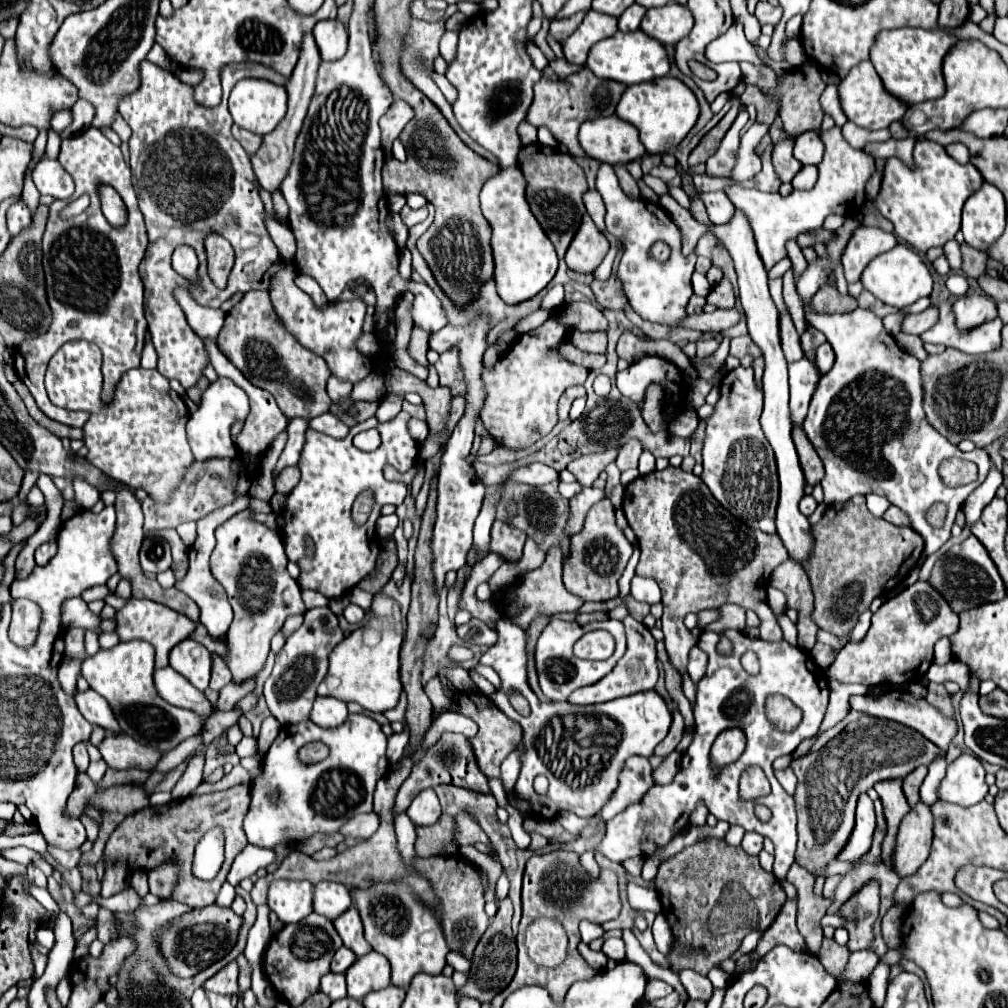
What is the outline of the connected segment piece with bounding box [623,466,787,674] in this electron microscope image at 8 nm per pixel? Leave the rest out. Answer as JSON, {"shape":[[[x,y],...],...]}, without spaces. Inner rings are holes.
{"shape":[[[673,466],[633,480],[625,488],[623,512],[641,550],[637,574],[655,578],[663,592],[665,650],[669,664],[679,674],[687,670],[687,654],[697,644],[683,624],[689,612],[697,614],[727,602],[737,604],[759,616],[761,640],[783,640],[781,626],[767,604],[769,576],[787,560],[787,548],[777,534],[749,528],[713,498],[699,476]]]}

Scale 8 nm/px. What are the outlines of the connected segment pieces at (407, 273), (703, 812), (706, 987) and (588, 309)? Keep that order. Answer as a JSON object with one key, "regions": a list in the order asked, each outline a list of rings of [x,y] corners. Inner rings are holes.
{"regions":[[[[401,250],[401,254],[399,254],[399,274],[405,280],[411,278],[411,252],[409,250]]],[[[703,802],[693,810],[691,814],[691,818],[689,818],[689,823],[691,826],[703,826],[705,824],[705,820],[707,820],[707,816],[709,816],[709,810],[703,806]]],[[[683,970],[683,972],[679,972],[679,978],[691,1000],[709,1002],[709,998],[713,996],[713,984],[709,982],[707,976],[695,974],[693,970]]],[[[573,302],[559,308],[559,314],[543,326],[519,336],[515,346],[497,360],[493,370],[483,370],[487,400],[481,420],[501,448],[523,450],[545,438],[557,424],[557,402],[569,386],[583,384],[587,370],[563,360],[551,348],[561,344],[571,330],[607,330],[601,310],[589,302]]]]}

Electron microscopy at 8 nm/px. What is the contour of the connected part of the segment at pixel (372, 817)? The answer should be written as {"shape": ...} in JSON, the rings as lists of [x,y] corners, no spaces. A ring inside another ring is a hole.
{"shape":[[[375,812],[371,814],[357,814],[351,818],[343,828],[341,834],[345,838],[357,838],[357,840],[367,840],[371,838],[379,828],[379,816]]]}

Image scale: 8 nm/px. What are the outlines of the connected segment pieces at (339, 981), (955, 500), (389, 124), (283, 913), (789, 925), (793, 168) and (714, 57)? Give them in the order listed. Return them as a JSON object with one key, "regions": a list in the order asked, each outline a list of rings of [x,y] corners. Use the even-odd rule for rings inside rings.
{"regions":[[[[329,972],[321,978],[321,992],[325,992],[331,1000],[345,998],[345,974]]],[[[849,216],[843,226],[833,232],[833,238],[825,242],[827,256],[817,256],[817,260],[809,262],[807,270],[797,278],[805,320],[815,330],[825,334],[837,356],[835,366],[819,380],[819,386],[809,404],[807,418],[803,422],[803,432],[825,464],[825,480],[821,482],[825,504],[847,502],[855,494],[885,496],[891,504],[909,514],[913,530],[923,536],[931,554],[949,540],[957,510],[965,498],[985,480],[991,468],[991,460],[989,454],[979,448],[973,452],[961,452],[955,444],[951,444],[927,424],[919,372],[921,362],[897,346],[895,338],[883,328],[881,318],[863,308],[855,308],[847,314],[815,314],[809,308],[813,294],[827,283],[829,276],[835,272],[835,266],[841,262],[843,250],[859,224],[859,218]],[[953,456],[977,464],[979,474],[975,482],[957,488],[949,488],[941,482],[937,468],[943,458]],[[935,502],[943,502],[947,506],[947,516],[941,528],[925,522],[925,512]]],[[[395,100],[393,106],[389,108],[389,112],[381,118],[381,122],[379,122],[379,126],[381,126],[381,146],[387,154],[391,154],[393,140],[401,134],[401,130],[405,128],[405,124],[411,118],[413,118],[413,110],[403,100]]],[[[273,880],[269,888],[269,908],[283,924],[301,922],[313,912],[313,884],[307,880]]],[[[787,900],[785,906],[781,908],[779,916],[777,916],[775,922],[771,924],[771,928],[765,930],[765,934],[763,934],[763,938],[759,940],[757,948],[755,948],[751,954],[741,956],[741,958],[737,960],[737,970],[735,970],[733,976],[739,976],[741,972],[751,970],[751,968],[757,964],[757,960],[763,958],[763,956],[765,956],[773,946],[777,946],[777,944],[785,944],[785,946],[789,946],[791,950],[801,952],[801,950],[805,948],[805,940],[803,940],[803,936],[801,936],[799,930],[797,930],[795,914],[797,914],[797,902],[795,902],[795,900]]],[[[781,140],[773,148],[773,168],[781,182],[791,182],[801,170],[801,162],[793,156],[793,140]]],[[[735,22],[727,34],[713,40],[707,46],[707,60],[711,62],[751,62],[755,66],[763,66],[763,60],[757,56],[755,48],[749,44],[749,40],[743,34],[743,24]]]]}

